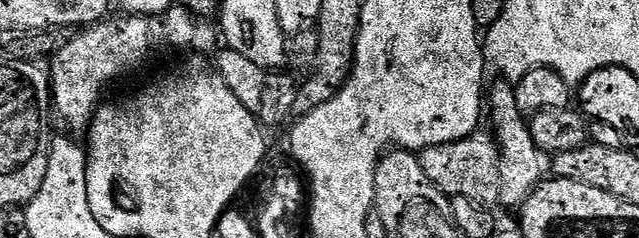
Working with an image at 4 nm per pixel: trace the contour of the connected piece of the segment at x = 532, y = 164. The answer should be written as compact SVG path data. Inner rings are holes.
M507 82L490 85L489 116L495 144L499 148L499 169L501 186L499 187L499 204L502 207L518 209L529 198L529 194L551 172L552 157L540 150L533 142L531 125L528 117L517 106L514 87ZM495 131L495 132L494 132Z

